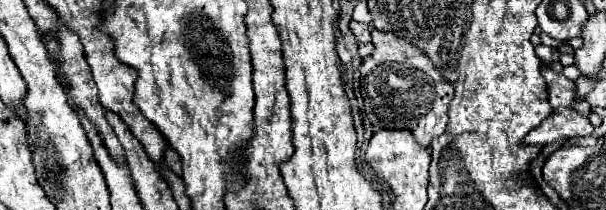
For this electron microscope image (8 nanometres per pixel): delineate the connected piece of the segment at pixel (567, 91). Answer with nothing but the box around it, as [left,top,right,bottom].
[541,67,577,107]

